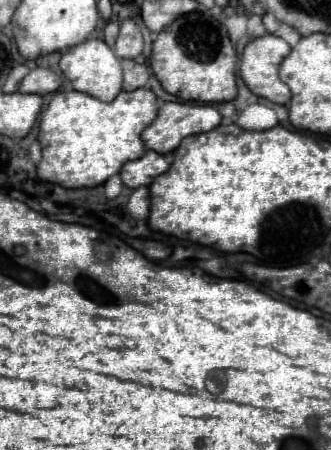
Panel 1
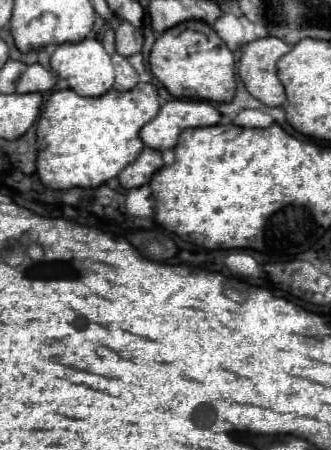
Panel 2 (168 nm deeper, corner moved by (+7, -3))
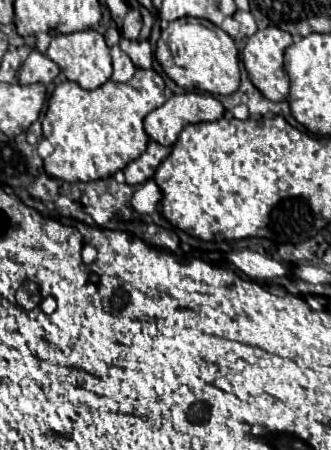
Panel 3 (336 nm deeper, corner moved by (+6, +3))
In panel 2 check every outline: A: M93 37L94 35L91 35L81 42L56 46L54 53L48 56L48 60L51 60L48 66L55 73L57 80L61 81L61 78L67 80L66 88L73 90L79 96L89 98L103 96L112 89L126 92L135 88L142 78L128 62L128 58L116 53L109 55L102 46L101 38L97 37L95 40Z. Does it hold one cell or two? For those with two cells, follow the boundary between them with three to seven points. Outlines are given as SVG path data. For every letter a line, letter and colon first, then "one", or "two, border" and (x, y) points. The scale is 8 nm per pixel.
A: two, border (110, 55), (113, 67), (114, 88)

